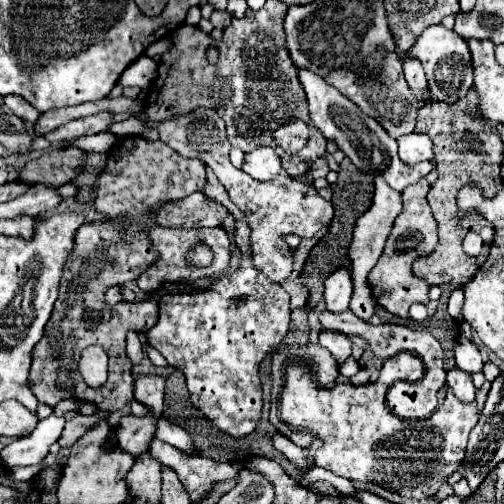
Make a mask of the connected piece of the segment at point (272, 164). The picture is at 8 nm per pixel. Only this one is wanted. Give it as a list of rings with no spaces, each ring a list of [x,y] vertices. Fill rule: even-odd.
[[[263,146],[263,148],[257,148],[249,154],[245,154],[245,162],[243,162],[241,170],[247,172],[253,180],[265,182],[265,180],[275,178],[281,172],[281,160],[273,148]]]

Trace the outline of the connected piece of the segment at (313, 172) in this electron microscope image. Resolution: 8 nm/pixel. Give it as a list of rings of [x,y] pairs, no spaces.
[[[325,158],[315,160],[315,164],[309,168],[309,176],[311,178],[325,178],[327,172],[329,172],[329,166],[327,166],[327,160]]]

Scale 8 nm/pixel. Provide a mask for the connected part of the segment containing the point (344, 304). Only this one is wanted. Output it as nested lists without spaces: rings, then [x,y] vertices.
[[[339,268],[331,272],[325,280],[325,308],[331,312],[349,310],[353,284],[349,268]]]

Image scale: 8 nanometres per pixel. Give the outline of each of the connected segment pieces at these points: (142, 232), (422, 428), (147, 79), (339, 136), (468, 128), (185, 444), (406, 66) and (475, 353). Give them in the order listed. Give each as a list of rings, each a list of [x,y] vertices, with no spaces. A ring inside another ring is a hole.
[[[195,192],[183,200],[171,200],[153,212],[151,216],[143,216],[143,220],[93,220],[83,224],[75,236],[75,248],[65,264],[63,278],[59,284],[59,298],[55,300],[55,308],[45,326],[45,334],[39,344],[33,348],[33,364],[29,372],[29,388],[37,396],[39,402],[47,406],[55,406],[59,400],[75,398],[79,402],[93,402],[99,410],[121,410],[127,402],[133,400],[133,378],[131,378],[131,360],[125,352],[125,334],[127,330],[149,330],[157,322],[157,302],[145,300],[139,304],[115,304],[105,306],[105,290],[107,282],[91,284],[91,278],[119,278],[119,270],[125,272],[125,266],[119,262],[129,262],[125,256],[139,256],[141,272],[155,264],[157,252],[151,244],[149,230],[151,224],[169,226],[169,228],[209,228],[219,226],[221,220],[229,216],[229,212],[217,202],[209,200],[203,192]],[[99,344],[109,356],[109,378],[103,386],[91,388],[83,382],[77,360],[83,348]]]
[[[401,352],[385,360],[375,384],[341,384],[333,388],[321,388],[313,375],[305,360],[287,364],[285,384],[279,396],[279,414],[285,424],[297,430],[311,430],[323,440],[323,446],[313,452],[315,466],[347,480],[385,486],[387,490],[415,500],[435,496],[439,486],[459,470],[459,464],[465,458],[467,436],[479,420],[475,402],[463,404],[445,384],[445,402],[427,420],[401,420],[391,414],[385,404],[385,394],[393,382],[421,380],[423,362],[415,354]]]
[[[141,56],[139,60],[135,60],[125,72],[123,76],[119,78],[119,84],[121,86],[137,86],[137,88],[149,88],[153,84],[157,76],[157,64],[147,58],[147,56]]]
[[[299,70],[299,80],[307,92],[309,100],[309,116],[311,122],[323,132],[323,136],[337,144],[337,148],[365,174],[369,176],[383,176],[391,188],[403,192],[409,184],[415,184],[417,180],[425,178],[431,170],[431,162],[419,162],[419,164],[403,164],[397,156],[397,144],[395,140],[381,128],[381,124],[363,114],[349,98],[345,98],[339,90],[329,86],[321,76],[313,74],[311,70]]]
[[[467,94],[461,102],[449,106],[443,102],[431,102],[423,108],[419,108],[419,116],[417,116],[417,124],[415,124],[415,132],[419,134],[427,134],[433,144],[435,144],[435,162],[437,162],[437,172],[439,172],[439,180],[437,184],[429,190],[429,206],[435,214],[435,220],[439,224],[439,242],[433,254],[419,258],[413,264],[413,272],[415,276],[427,280],[429,284],[467,284],[475,272],[477,272],[477,258],[465,254],[461,242],[465,238],[465,228],[461,218],[457,216],[457,192],[473,182],[481,188],[481,192],[491,198],[497,194],[497,184],[501,184],[501,160],[503,160],[503,142],[501,136],[497,134],[497,130],[487,128],[485,124],[481,124],[479,120],[473,120],[469,114],[469,110],[475,110],[477,98],[475,94]]]
[[[159,418],[157,420],[157,438],[175,446],[177,450],[185,452],[185,454],[191,454],[191,456],[197,456],[195,448],[193,448],[193,440],[191,436],[177,424],[165,420],[165,418]]]
[[[405,58],[403,60],[403,70],[405,70],[405,80],[407,80],[409,88],[415,92],[415,98],[419,102],[429,100],[429,86],[427,86],[427,78],[425,78],[425,72],[423,72],[419,60]]]
[[[465,336],[457,338],[457,344],[455,344],[455,362],[457,362],[459,368],[463,368],[463,370],[467,370],[471,374],[479,372],[483,368],[483,358],[481,358],[479,350]]]

